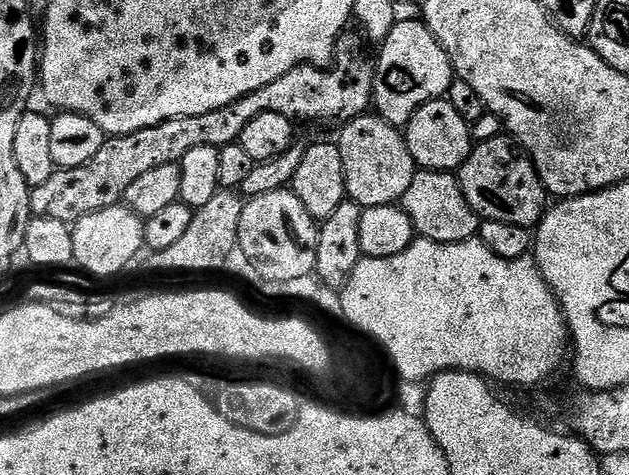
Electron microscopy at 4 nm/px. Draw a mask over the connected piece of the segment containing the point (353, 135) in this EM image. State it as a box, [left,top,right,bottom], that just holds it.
[336,112,416,208]

